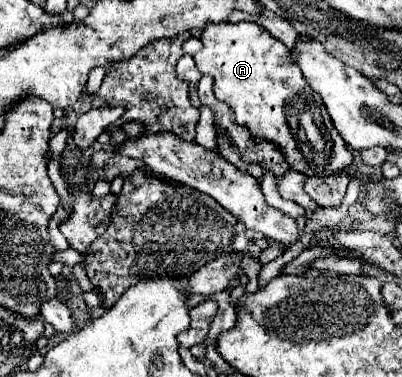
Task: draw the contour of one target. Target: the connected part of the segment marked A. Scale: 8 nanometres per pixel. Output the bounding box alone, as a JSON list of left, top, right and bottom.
[195,22,353,178]

